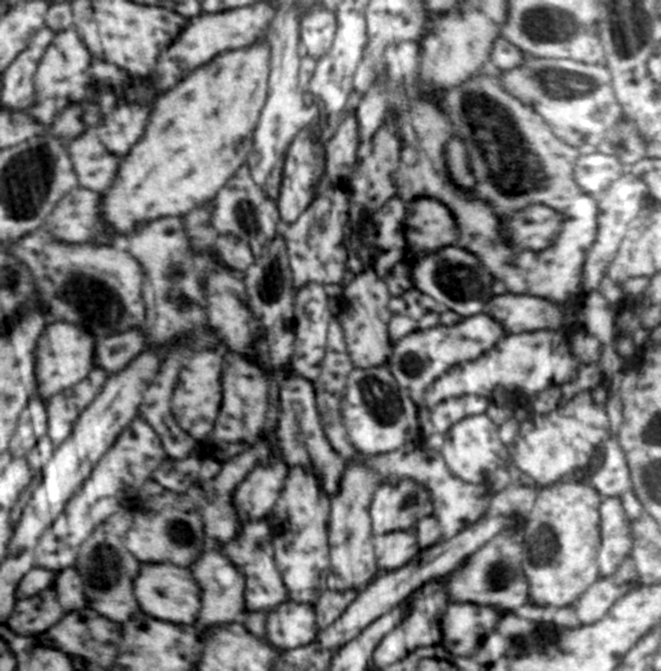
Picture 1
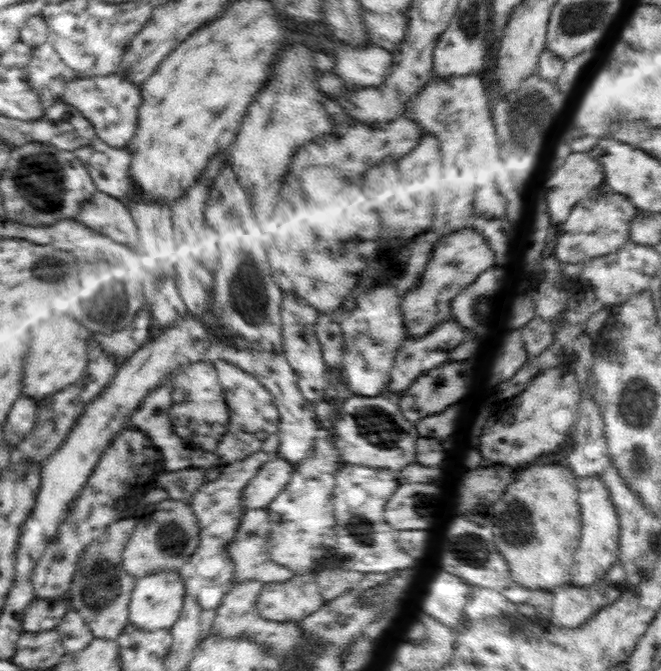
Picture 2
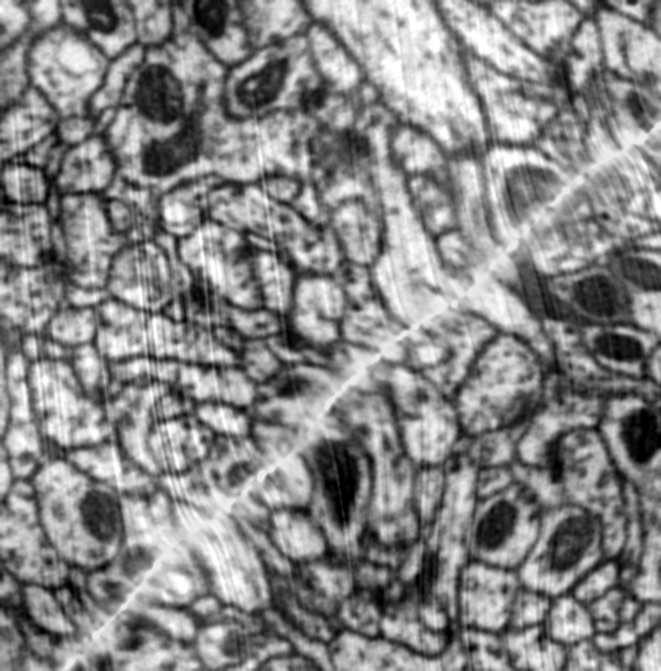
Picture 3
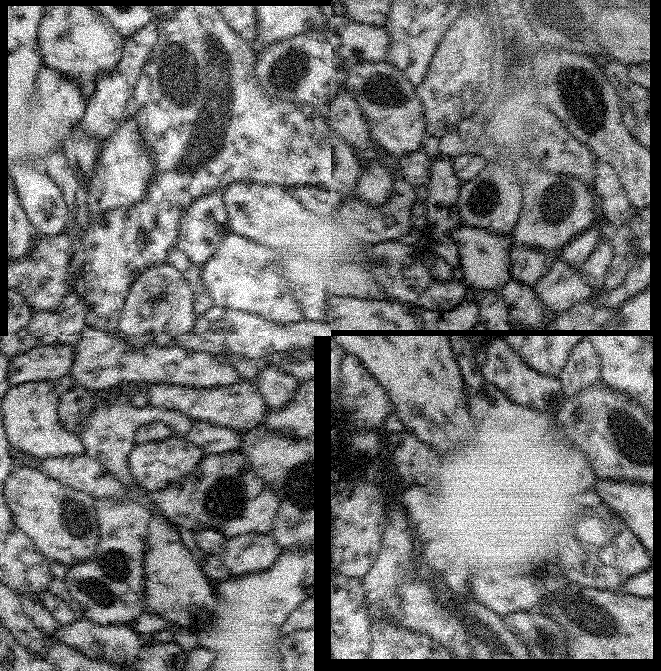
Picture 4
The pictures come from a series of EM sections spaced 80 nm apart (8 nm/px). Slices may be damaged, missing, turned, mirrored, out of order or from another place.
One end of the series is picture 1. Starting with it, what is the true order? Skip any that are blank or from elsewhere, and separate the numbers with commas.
1, 2, 3, 4

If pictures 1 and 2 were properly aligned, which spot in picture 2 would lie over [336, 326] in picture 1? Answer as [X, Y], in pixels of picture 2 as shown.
[337, 357]

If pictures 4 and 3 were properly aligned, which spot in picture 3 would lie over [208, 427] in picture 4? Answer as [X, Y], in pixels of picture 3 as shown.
[210, 406]

